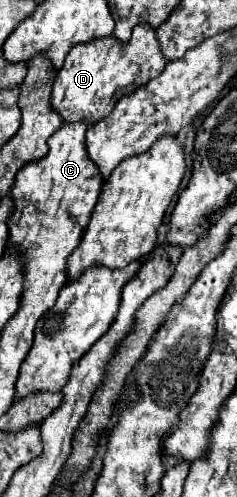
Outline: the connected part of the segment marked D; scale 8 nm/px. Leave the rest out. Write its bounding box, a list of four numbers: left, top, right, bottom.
[53,23,167,123]

